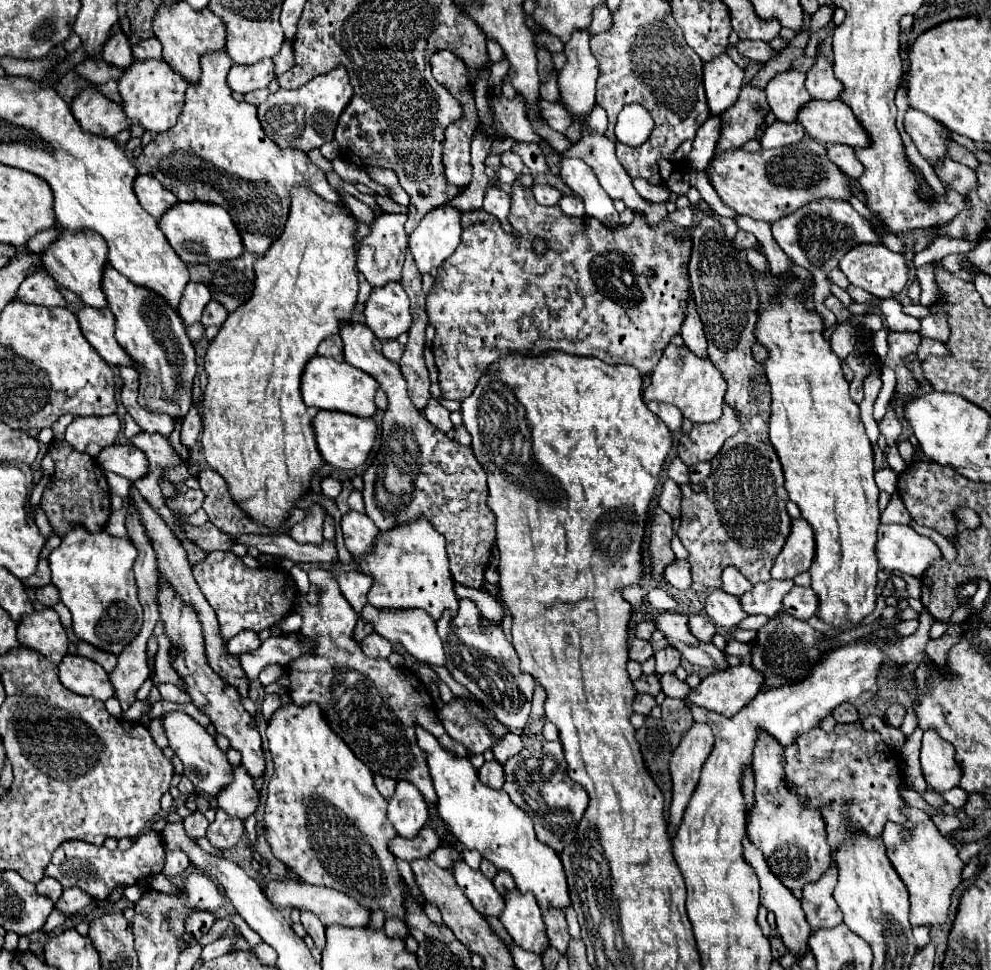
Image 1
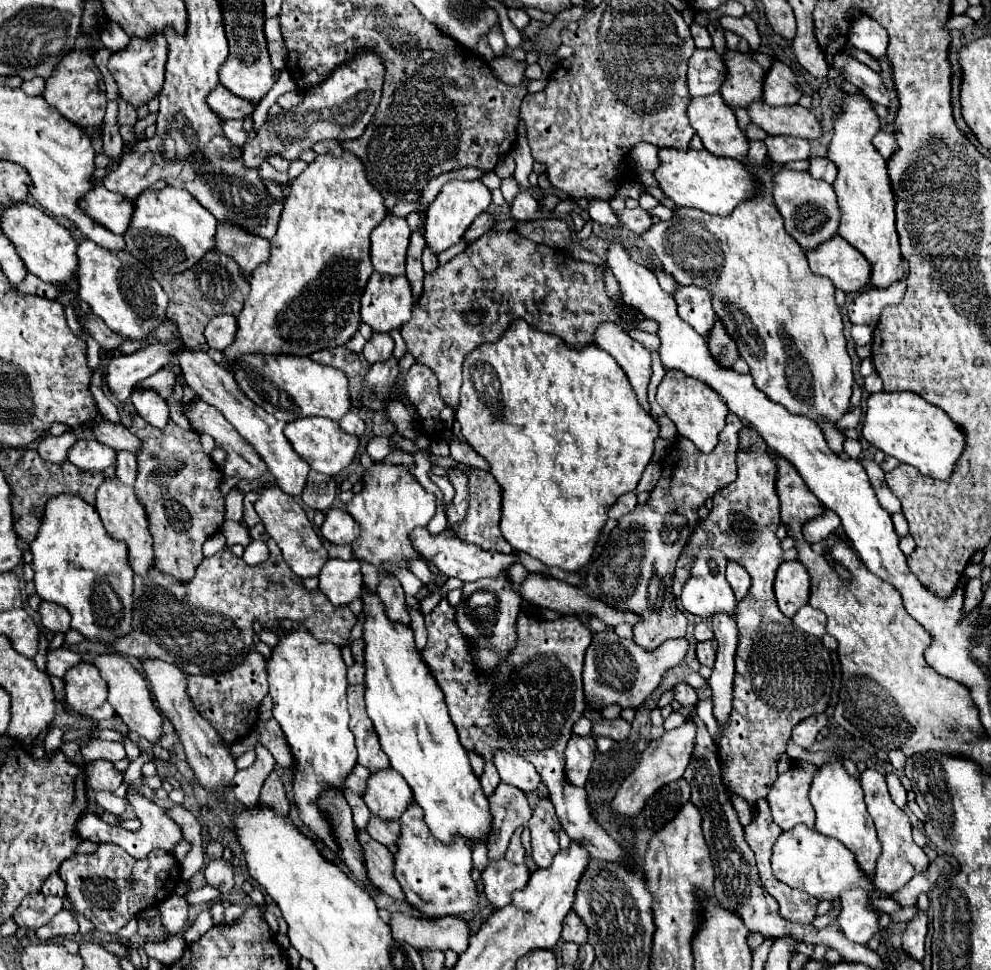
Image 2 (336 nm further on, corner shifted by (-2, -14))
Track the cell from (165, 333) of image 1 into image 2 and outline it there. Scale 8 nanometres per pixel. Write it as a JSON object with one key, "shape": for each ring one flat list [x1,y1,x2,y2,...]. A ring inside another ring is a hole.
{"shape":[[89,239,81,241,77,247,77,283,79,299,85,301,109,329,131,341,147,339,147,333,153,327,159,327,165,319,167,295,163,287,153,273,127,251,113,253]]}

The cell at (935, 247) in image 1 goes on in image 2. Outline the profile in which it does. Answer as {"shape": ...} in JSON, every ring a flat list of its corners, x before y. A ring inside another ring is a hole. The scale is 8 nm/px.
{"shape":[[861,406,855,407,847,412,836,424,843,431,845,429,856,428,862,417,863,410]]}

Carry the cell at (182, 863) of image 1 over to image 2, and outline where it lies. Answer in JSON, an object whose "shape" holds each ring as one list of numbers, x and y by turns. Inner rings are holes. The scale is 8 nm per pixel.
{"shape":[[169,895,159,905,159,917,167,935,175,935,187,925,187,907,187,901,179,895]]}

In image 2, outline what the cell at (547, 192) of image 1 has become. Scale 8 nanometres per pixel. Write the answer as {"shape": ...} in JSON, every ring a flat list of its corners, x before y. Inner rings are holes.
{"shape":[[519,191,511,201,511,215,517,221,531,221,537,215,537,201,533,199,533,195,527,191]]}

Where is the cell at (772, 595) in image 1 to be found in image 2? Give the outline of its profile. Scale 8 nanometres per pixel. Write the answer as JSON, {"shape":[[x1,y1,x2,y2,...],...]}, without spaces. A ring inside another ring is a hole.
{"shape":[[609,627,593,635,593,641,585,653,583,685,589,709,603,709,605,705,619,705,621,709,637,709,661,683,661,677,675,665,679,665,689,649,685,639,669,639,655,651,643,651,631,639,621,639]]}

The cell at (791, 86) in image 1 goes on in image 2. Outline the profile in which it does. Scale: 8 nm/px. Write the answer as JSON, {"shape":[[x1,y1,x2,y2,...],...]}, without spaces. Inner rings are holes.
{"shape":[[773,61,763,79,763,101,777,105,795,105,801,99,801,89,795,73,781,61]]}

